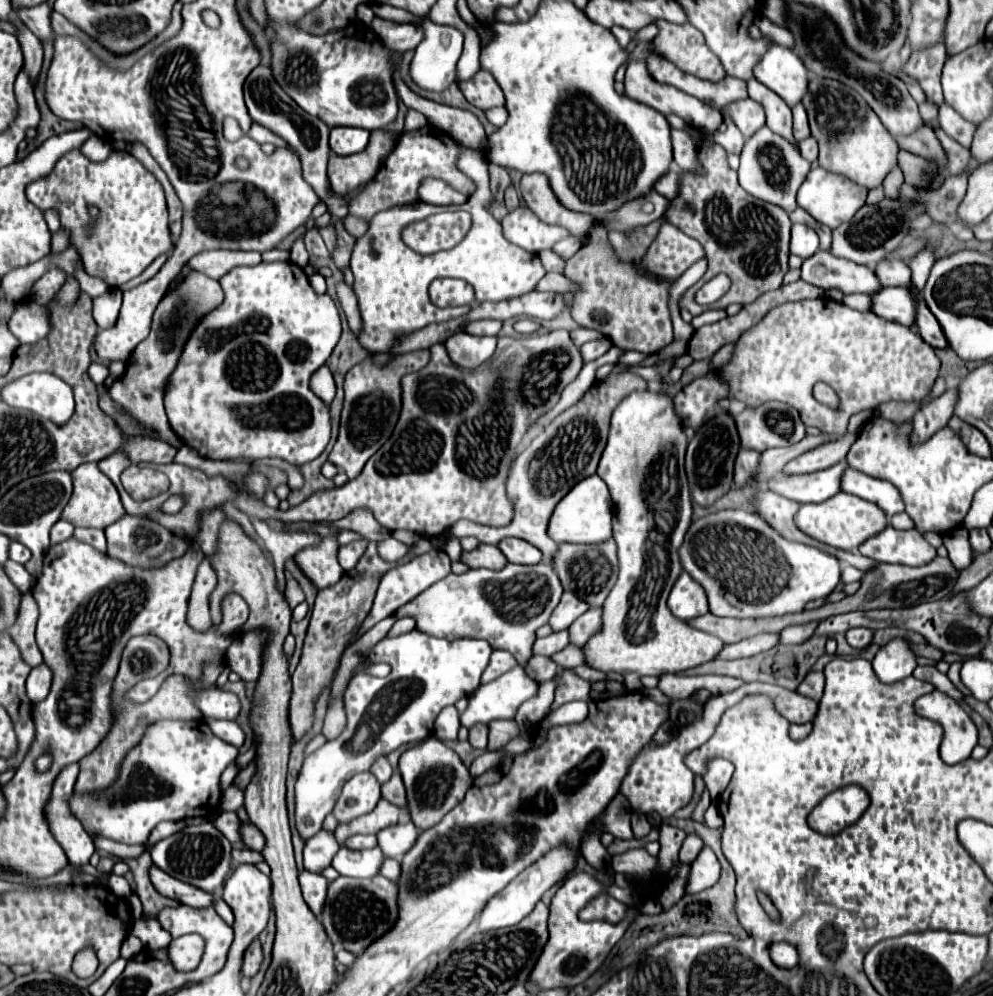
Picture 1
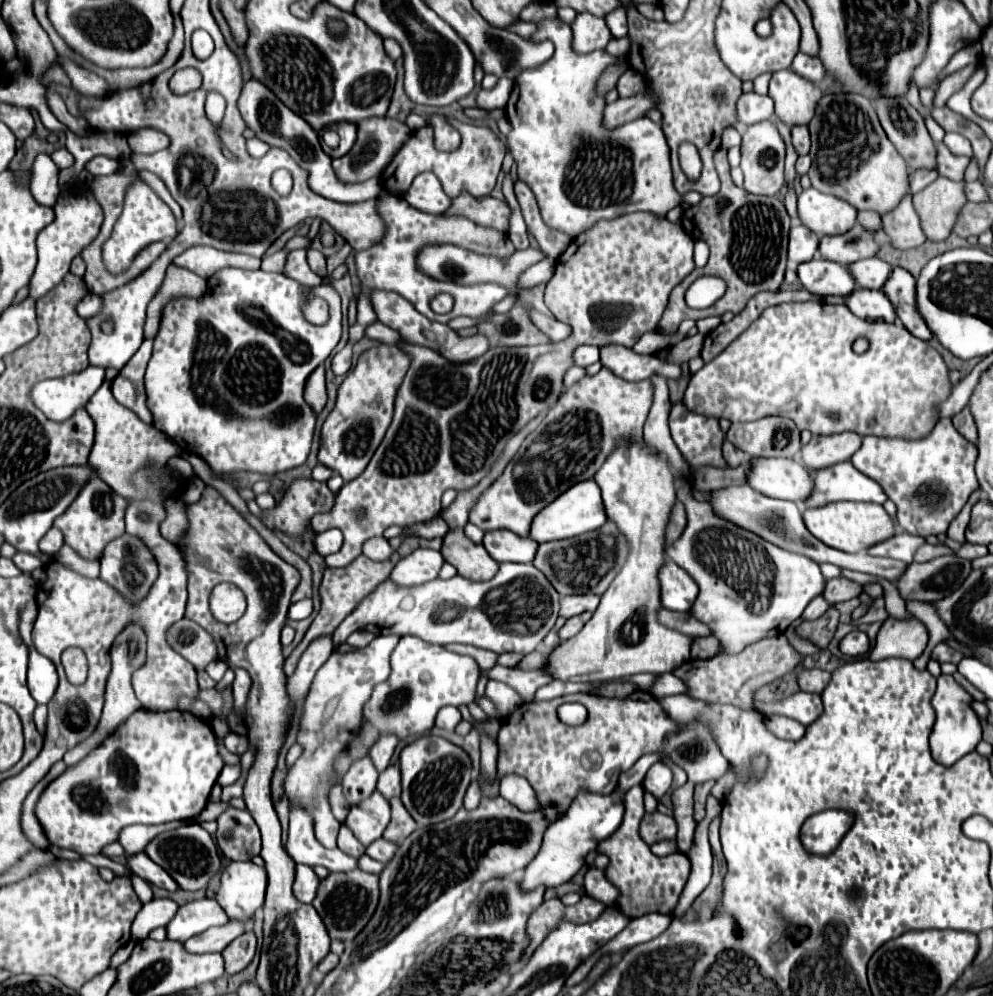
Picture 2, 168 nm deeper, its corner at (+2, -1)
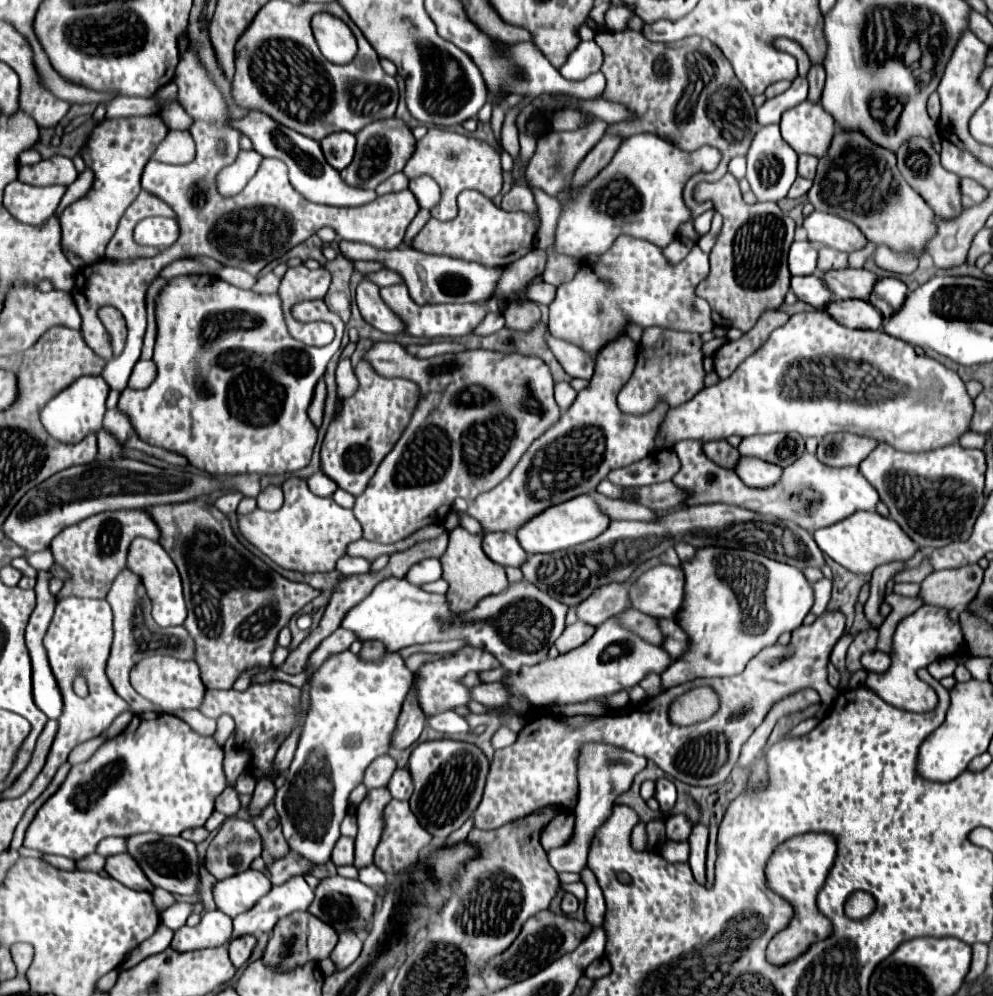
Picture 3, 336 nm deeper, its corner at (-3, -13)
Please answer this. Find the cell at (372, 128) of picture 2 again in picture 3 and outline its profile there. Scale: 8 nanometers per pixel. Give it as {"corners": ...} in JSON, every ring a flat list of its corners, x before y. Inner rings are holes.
{"corners":[[395,116,387,118,387,120,371,122,371,124,367,124,367,128,359,130,355,136,357,136,355,160,341,172,341,178,349,186,355,186,355,188,375,190,383,180,393,176,395,172,401,172,415,150,415,138,413,138,411,130,405,126,403,120,399,120]]}

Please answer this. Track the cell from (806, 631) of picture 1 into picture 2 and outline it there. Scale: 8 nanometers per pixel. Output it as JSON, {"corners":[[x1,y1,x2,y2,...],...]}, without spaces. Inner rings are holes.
{"corners":[[816,596,816,598,806,606,806,612,802,614,802,620,816,620,816,618,824,616,828,608,830,608,830,604,828,604,822,596]]}

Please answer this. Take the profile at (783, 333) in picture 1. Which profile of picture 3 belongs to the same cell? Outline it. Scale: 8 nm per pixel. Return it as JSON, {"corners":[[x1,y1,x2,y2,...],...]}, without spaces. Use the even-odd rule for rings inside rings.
{"corners":[[823,310,803,312,789,318,771,338,749,356,735,374,715,386,703,388,693,400,669,408,657,436,671,448,679,440,721,440,733,434,745,438,771,432,799,432,803,438,823,438,831,432,853,432,887,442,903,452,925,452,959,442,973,416,973,400,957,372,933,358,919,356,911,344,885,332,851,330,837,324]]}

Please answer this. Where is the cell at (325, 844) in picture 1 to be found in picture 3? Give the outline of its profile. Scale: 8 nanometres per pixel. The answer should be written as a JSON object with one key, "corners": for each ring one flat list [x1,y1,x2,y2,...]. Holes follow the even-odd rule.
{"corners":[[345,650,331,654,311,674,307,718,293,762,285,774,285,784,275,794,283,836,293,852,307,856,315,864,331,860,349,794,361,784,367,766,377,756,387,754,411,684,413,672,393,652,387,652,381,662,363,662]]}

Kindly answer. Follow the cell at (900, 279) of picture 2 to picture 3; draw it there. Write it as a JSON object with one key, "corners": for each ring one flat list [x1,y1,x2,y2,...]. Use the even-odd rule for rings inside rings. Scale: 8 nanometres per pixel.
{"corners":[[879,278,869,296,869,302,883,312,885,318,895,314,907,298,907,286,897,278]]}

